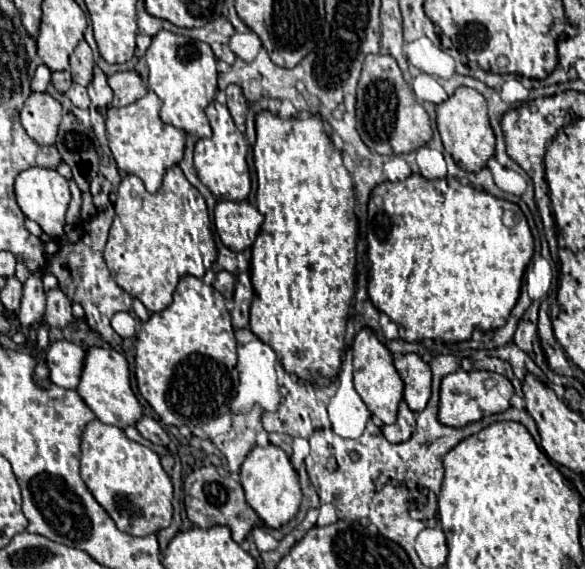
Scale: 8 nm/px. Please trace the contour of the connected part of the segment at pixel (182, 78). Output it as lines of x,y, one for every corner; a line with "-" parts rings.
160,30
154,38
150,48
146,50
146,66
150,70
150,88
162,100
160,118
166,124
186,130
188,134
196,134
198,138
208,138
212,134
206,106
216,96
216,58
212,48
206,42
198,42
188,36
178,36
166,30

